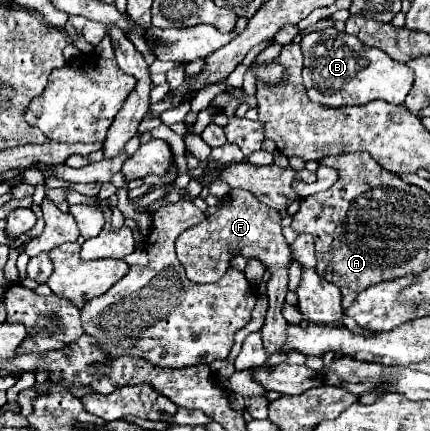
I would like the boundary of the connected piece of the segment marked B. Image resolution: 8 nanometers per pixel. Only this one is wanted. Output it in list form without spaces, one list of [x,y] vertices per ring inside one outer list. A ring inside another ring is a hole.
[[[334,27],[322,33],[306,33],[300,45],[304,53],[304,87],[314,103],[326,107],[346,107],[384,99],[388,103],[402,105],[412,87],[414,73],[408,65],[388,59],[388,55],[380,49],[366,47],[354,35],[340,33]]]

